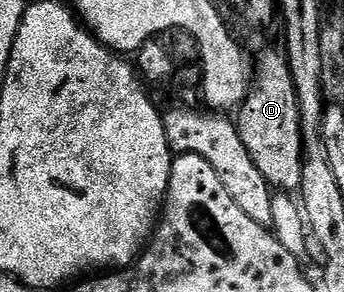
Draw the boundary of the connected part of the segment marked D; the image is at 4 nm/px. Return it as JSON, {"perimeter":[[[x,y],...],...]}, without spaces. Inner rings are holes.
{"perimeter":[[[281,47],[266,48],[253,61],[254,66],[254,82],[250,85],[250,92],[246,96],[245,104],[241,105],[236,112],[236,123],[238,126],[238,133],[244,142],[244,146],[248,150],[248,154],[252,154],[252,162],[256,162],[256,170],[260,170],[260,174],[264,174],[264,178],[268,181],[271,189],[278,190],[283,188],[284,191],[290,192],[301,189],[302,179],[304,178],[304,162],[302,161],[302,119],[300,118],[300,102],[296,94],[296,86],[292,82],[292,74],[290,73],[290,64],[286,60],[286,53]]]}

